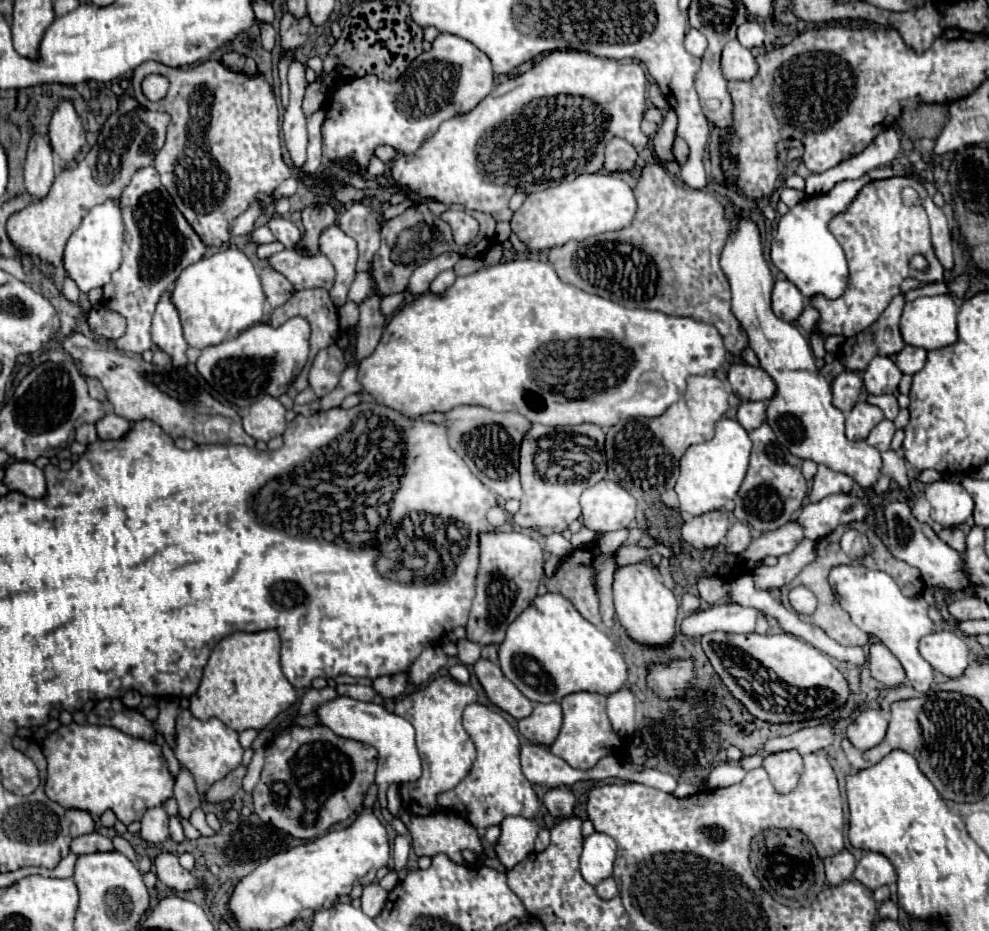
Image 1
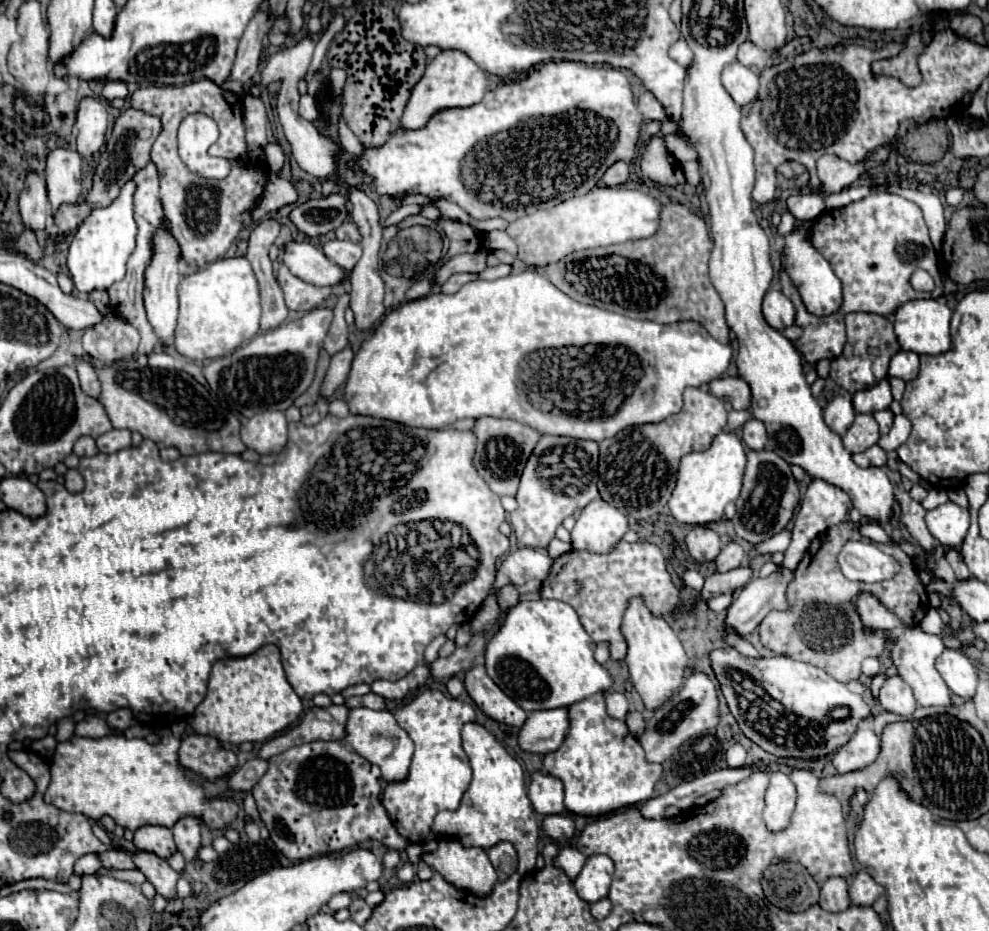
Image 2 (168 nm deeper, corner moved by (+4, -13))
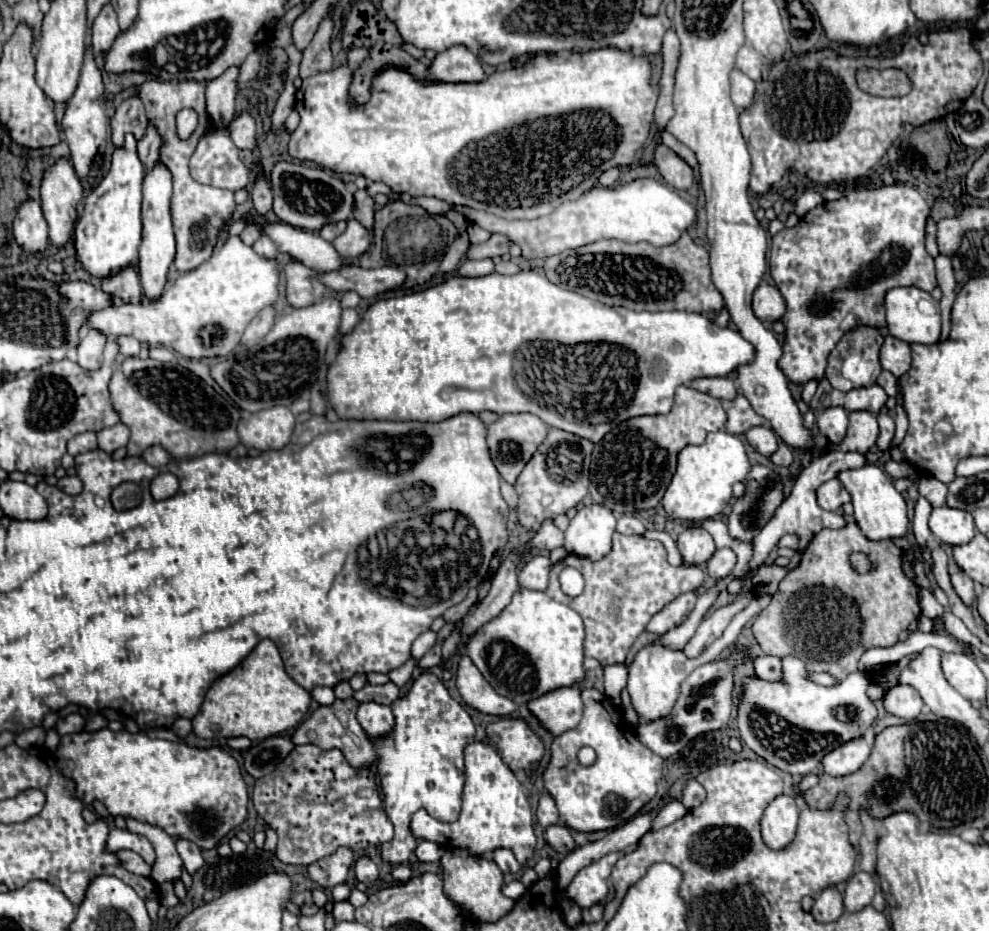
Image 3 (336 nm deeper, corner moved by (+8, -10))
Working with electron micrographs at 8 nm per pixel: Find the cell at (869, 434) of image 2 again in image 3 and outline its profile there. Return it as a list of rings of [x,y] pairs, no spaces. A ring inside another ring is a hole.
[[[852,412],[846,438],[840,442],[842,452],[868,452],[878,438],[878,422],[870,412]]]

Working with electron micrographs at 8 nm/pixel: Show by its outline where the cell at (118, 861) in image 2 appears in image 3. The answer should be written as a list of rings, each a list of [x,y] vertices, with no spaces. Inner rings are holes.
[[[118,850],[118,860],[120,860],[120,864],[128,870],[128,872],[132,872],[132,874],[140,874],[140,876],[148,876],[150,874],[150,866],[146,866],[146,862],[138,856],[138,854],[134,854],[134,852],[130,852],[130,850]]]

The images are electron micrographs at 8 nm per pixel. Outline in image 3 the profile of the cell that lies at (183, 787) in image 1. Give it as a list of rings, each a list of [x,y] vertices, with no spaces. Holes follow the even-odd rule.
[[[176,838],[176,848],[178,848],[178,854],[180,854],[182,862],[184,862],[184,868],[190,874],[194,874],[194,870],[198,870],[202,866],[202,862],[204,862],[202,850],[194,842],[190,842],[186,838]]]

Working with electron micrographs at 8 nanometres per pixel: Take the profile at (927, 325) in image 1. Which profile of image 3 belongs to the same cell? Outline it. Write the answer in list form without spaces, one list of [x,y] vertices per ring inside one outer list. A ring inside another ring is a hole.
[[[914,286],[894,288],[886,294],[886,320],[888,332],[908,344],[936,344],[940,340],[940,310],[938,302],[924,290]]]

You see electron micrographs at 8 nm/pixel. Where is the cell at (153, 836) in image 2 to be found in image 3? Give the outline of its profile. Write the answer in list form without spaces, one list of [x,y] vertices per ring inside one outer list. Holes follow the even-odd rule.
[[[126,818],[126,826],[128,826],[128,832],[146,836],[150,840],[150,844],[154,846],[154,850],[156,850],[156,864],[152,866],[150,880],[156,882],[156,884],[178,880],[180,872],[182,872],[182,860],[176,852],[174,838],[168,836],[158,826],[138,822],[138,820],[132,820],[132,818]]]

